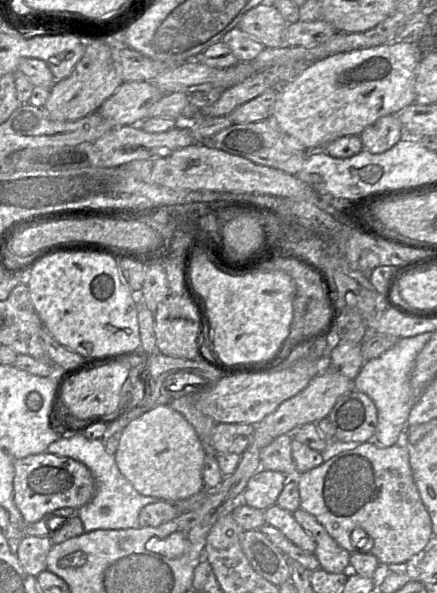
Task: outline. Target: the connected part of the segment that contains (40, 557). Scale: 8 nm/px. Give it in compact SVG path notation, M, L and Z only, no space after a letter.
M25 536L19 543L16 555L24 570L36 577L47 570L47 555L52 546L49 537Z

